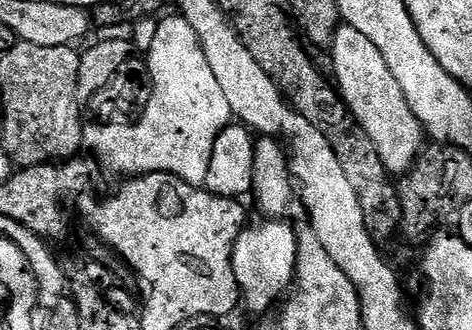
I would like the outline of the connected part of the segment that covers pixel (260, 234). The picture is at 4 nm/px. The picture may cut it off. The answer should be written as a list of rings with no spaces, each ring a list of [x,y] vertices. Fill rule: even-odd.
[[[263,220],[260,226],[248,225],[239,235],[235,245],[231,257],[235,279],[241,291],[242,301],[245,306],[247,302],[248,308],[255,314],[263,314],[275,301],[278,303],[295,277],[299,239],[296,227],[291,227],[289,223],[287,220]]]

